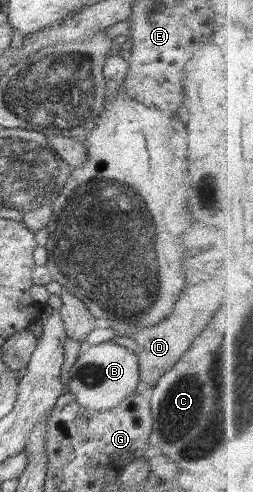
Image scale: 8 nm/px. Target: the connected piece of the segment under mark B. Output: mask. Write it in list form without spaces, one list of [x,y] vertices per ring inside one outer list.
[[[110,341],[97,346],[84,343],[70,369],[66,391],[70,391],[77,402],[88,410],[108,411],[118,407],[124,398],[137,392],[139,382],[139,358],[134,351]]]

